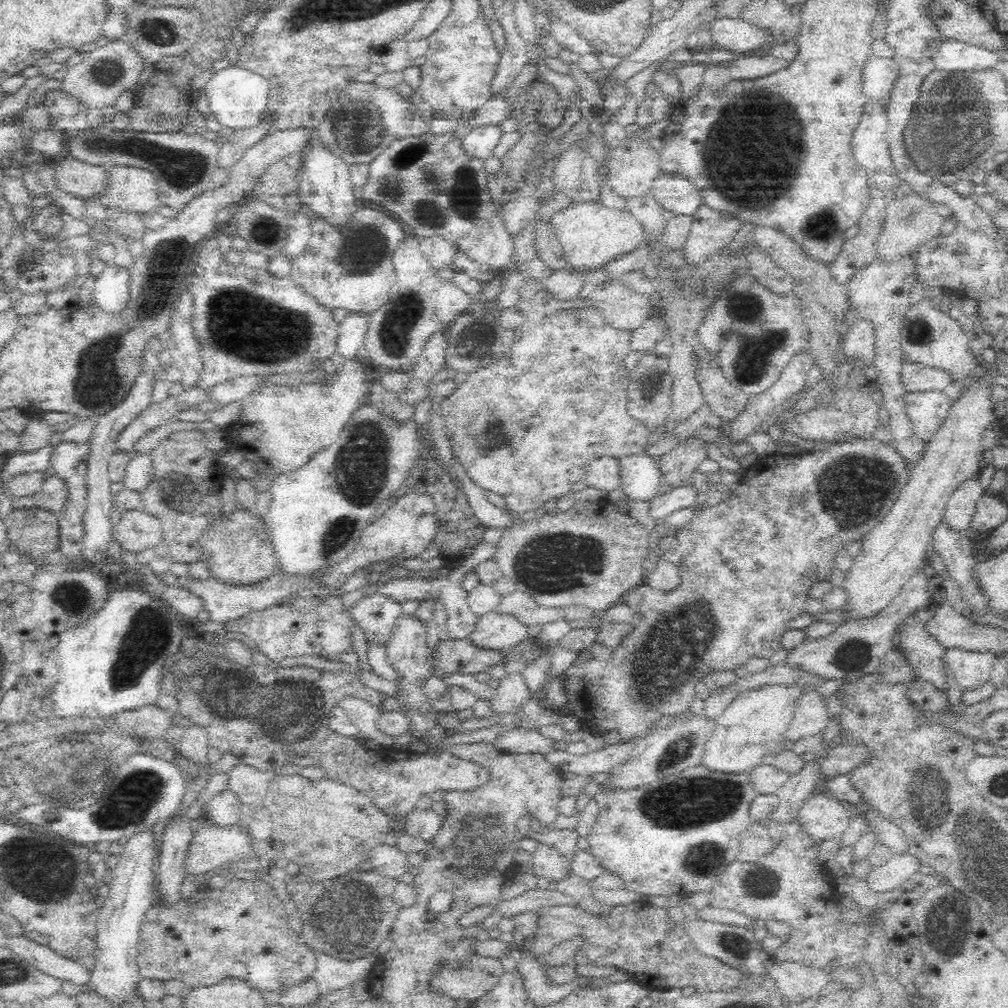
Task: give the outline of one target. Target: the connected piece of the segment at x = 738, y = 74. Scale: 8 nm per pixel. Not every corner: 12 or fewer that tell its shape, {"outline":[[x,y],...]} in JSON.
{"outline":[[747,56],[728,64],[732,80],[752,80],[778,72],[788,60]]}

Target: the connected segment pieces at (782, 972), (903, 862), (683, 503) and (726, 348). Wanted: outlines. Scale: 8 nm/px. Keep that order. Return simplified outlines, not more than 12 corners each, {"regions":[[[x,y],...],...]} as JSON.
{"regions":[[[794,962],[770,974],[790,1002],[818,996],[828,974]],[[908,851],[869,868],[866,882],[876,892],[892,890],[920,868]],[[691,484],[650,500],[648,515],[662,523],[682,508],[693,508],[698,493]],[[750,274],[698,328],[724,378],[750,398],[809,332],[798,297]]]}

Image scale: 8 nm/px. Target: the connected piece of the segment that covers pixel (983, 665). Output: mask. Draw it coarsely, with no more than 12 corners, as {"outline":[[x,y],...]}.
{"outline":[[945,650],[951,680],[964,691],[986,684],[990,651]]}

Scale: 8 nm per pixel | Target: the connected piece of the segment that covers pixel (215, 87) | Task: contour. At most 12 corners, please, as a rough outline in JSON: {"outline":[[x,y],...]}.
{"outline":[[238,65],[212,72],[203,102],[222,126],[250,128],[270,86]]}

